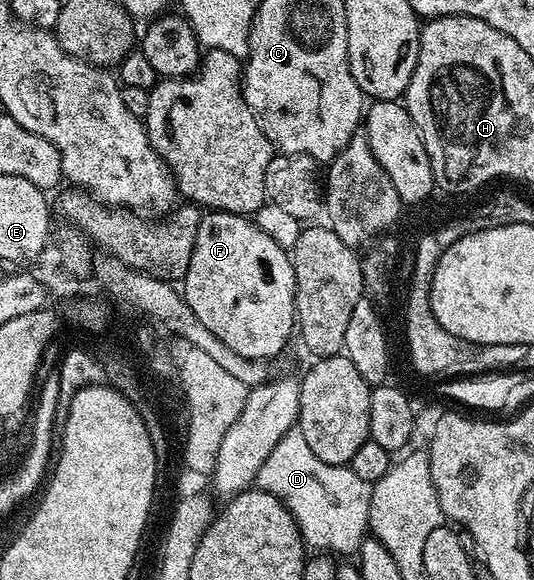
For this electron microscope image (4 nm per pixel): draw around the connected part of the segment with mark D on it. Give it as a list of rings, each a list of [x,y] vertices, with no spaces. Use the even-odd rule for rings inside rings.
[[[296,427],[289,429],[283,435],[283,439],[279,439],[279,443],[275,443],[275,451],[271,451],[271,455],[267,455],[267,459],[259,467],[255,485],[264,493],[278,497],[288,507],[289,514],[301,528],[302,541],[310,550],[332,551],[334,554],[356,554],[360,550],[361,544],[365,542],[369,533],[372,484],[359,479],[359,475],[355,475],[355,471],[351,471],[348,465],[323,463],[323,459],[318,459],[315,451],[311,451],[311,446],[307,443],[307,439],[303,439],[300,429]]]

